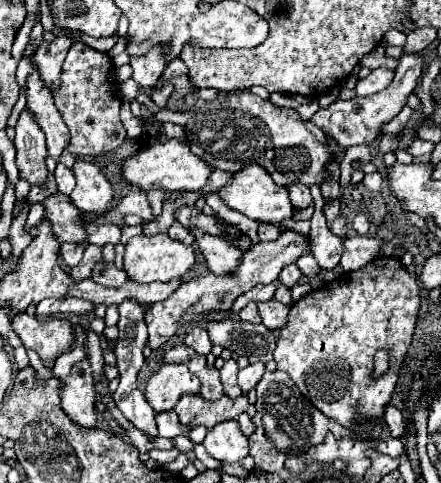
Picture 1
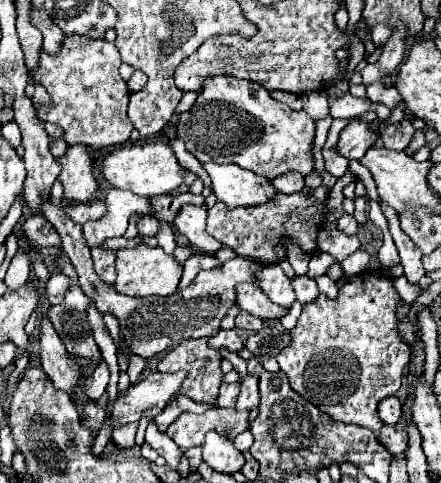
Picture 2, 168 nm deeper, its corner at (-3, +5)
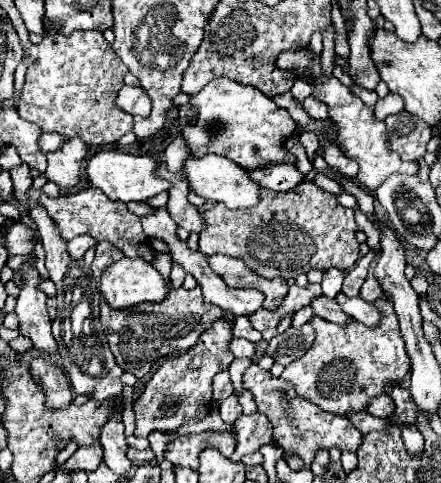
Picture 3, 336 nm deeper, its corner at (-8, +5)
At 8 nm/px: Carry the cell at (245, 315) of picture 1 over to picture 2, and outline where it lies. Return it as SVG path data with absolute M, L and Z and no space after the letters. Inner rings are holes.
M241 311L241 313L237 315L237 319L235 319L235 325L237 325L237 329L245 329L245 331L253 331L253 333L257 333L257 331L263 327L263 319L253 317L253 315Z

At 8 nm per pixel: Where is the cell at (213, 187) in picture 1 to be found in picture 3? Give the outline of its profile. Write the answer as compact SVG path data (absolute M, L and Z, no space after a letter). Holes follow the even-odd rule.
M78 235L74 239L68 241L68 253L74 257L74 259L82 259L84 253L90 249L90 247L96 247L96 239L92 235Z

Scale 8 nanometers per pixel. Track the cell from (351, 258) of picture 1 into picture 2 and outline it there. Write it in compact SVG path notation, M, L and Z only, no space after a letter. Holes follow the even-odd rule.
M348 170L333 186L329 199L322 203L313 197L311 187L305 187L303 191L299 191L295 195L277 193L275 201L271 201L271 205L227 209L221 201L217 201L209 209L207 233L213 235L219 243L231 247L237 255L247 257L251 261L259 261L263 265L275 265L281 261L281 257L275 253L273 247L277 247L277 245L285 247L283 237L291 237L305 255L315 255L317 251L323 251L323 253L333 255L337 261L343 261L359 249L358 237L341 233L336 224L338 218L344 213L342 203L345 197L341 191L346 185L355 182L356 178L356 175ZM321 206L329 209L323 209ZM327 212L331 214L330 216L335 217L323 217Z

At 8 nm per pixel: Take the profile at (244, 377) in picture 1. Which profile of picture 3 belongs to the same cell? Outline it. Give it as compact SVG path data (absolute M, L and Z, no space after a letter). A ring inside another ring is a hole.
M256 411L256 413L242 413L236 423L234 423L236 435L238 435L238 447L232 453L230 459L240 461L246 453L258 451L264 443L270 443L270 435L272 435L272 427L270 421L264 413Z

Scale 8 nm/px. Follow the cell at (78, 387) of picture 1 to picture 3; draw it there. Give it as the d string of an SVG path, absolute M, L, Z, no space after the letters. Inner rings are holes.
M22 267L22 291L16 303L16 315L20 319L20 333L28 335L34 347L44 355L56 355L58 345L52 335L52 321L46 311L46 293L38 291L40 275L34 267Z

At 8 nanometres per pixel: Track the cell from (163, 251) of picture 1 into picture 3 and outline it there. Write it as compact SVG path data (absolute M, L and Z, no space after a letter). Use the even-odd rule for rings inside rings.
M122 257L102 273L100 289L114 309L124 309L144 301L160 303L172 287L152 263Z

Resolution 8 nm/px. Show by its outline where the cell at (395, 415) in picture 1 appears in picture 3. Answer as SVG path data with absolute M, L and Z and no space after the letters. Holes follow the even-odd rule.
M376 397L376 401L372 401L372 405L368 405L368 413L372 413L374 417L380 419L388 419L394 413L394 401L390 397Z

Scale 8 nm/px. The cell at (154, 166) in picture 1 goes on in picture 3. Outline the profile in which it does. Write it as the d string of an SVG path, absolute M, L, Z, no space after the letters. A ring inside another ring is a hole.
M100 151L96 153L88 165L86 175L92 181L94 187L100 187L112 201L120 199L124 203L128 201L146 201L162 191L168 191L172 187L170 181L158 175L160 163L154 155L130 155L122 151Z

